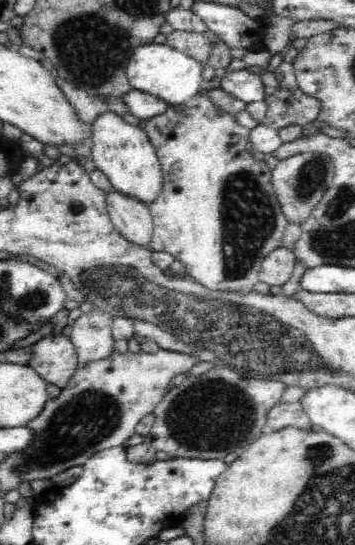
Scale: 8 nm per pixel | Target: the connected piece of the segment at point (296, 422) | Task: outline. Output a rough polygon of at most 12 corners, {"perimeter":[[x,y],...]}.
{"perimeter":[[280,402],[268,412],[263,432],[289,426],[314,429],[300,403]]}

